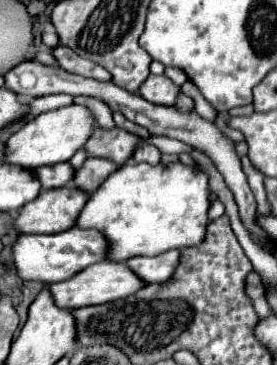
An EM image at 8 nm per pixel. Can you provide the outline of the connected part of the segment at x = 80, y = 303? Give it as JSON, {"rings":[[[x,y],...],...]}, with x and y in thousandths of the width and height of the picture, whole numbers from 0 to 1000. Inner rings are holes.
{"rings":[[[401,712],[350,718],[350,723],[278,745],[264,762],[249,762],[235,773],[177,778],[199,833],[213,844],[256,844],[256,849],[300,844],[300,838],[336,838],[336,833],[386,833],[408,822],[444,822],[444,816],[473,811],[480,800],[502,800],[516,784],[523,784],[523,773],[509,762],[495,762],[451,718],[401,718]]]}

